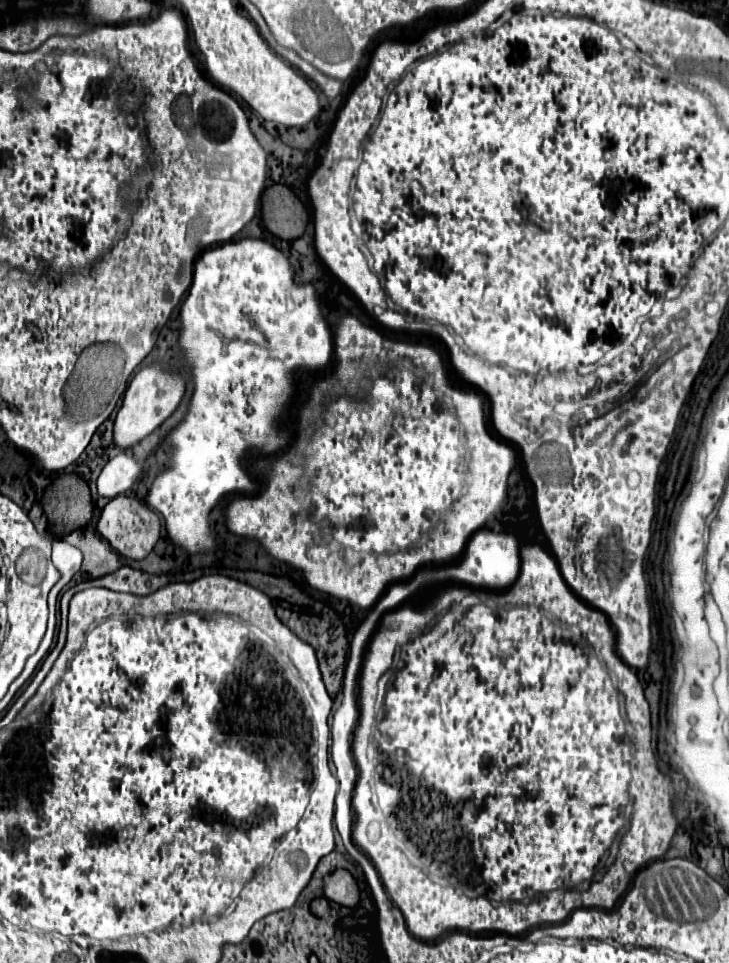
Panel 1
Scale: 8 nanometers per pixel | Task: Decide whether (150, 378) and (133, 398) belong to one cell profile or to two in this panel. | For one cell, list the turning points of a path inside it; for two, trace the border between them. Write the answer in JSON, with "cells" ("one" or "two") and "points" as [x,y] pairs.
{"cells":"one","points":[[135,400]]}

